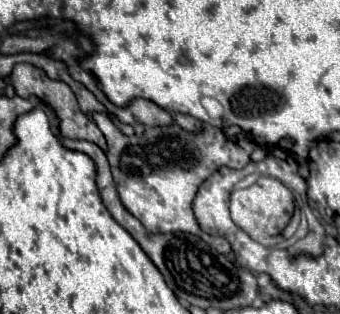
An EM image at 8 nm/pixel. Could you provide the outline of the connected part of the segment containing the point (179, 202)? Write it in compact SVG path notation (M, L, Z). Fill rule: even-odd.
M93 113L93 121L107 139L107 157L117 193L125 209L135 215L149 233L191 233L201 237L207 245L219 253L231 253L231 245L223 237L207 235L199 229L191 203L199 185L221 165L243 169L249 163L249 153L237 143L229 141L221 129L205 125L203 133L191 135L177 125L169 127L147 127L145 135L127 137L123 135L105 113Z

